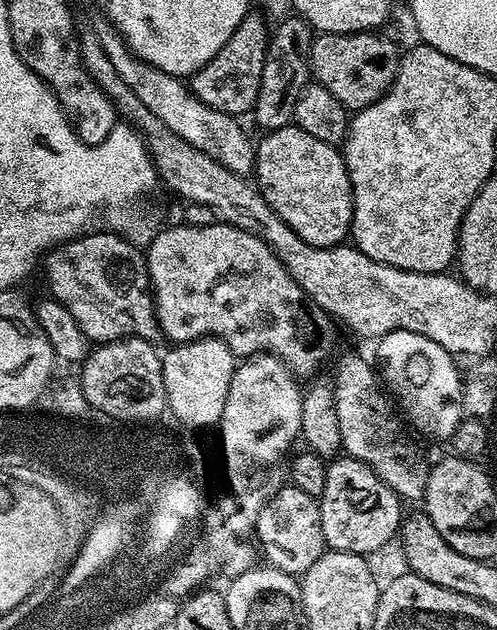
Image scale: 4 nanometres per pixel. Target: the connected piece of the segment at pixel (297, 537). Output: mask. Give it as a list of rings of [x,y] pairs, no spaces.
[[[294,484],[285,485],[285,489],[276,489],[262,507],[254,537],[260,540],[260,545],[264,548],[264,557],[268,560],[265,562],[271,568],[293,575],[303,575],[307,569],[314,567],[314,563],[318,563],[318,559],[326,551],[322,535],[320,502]]]

